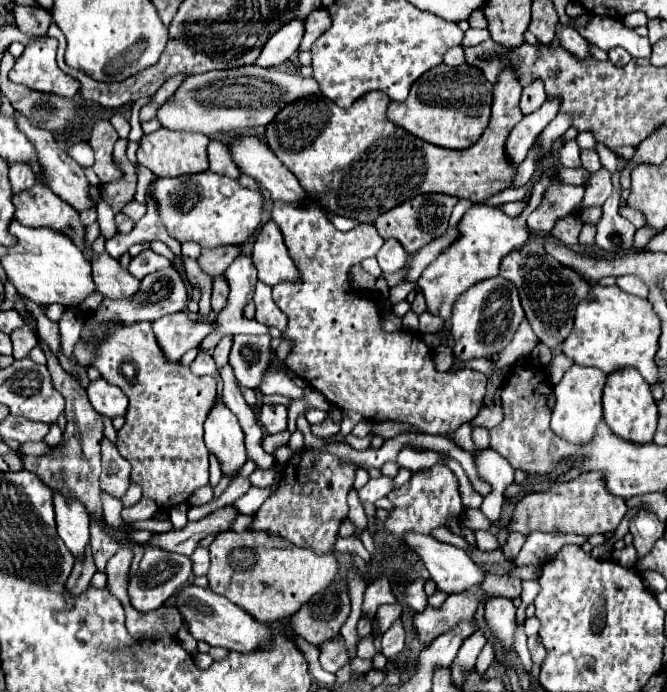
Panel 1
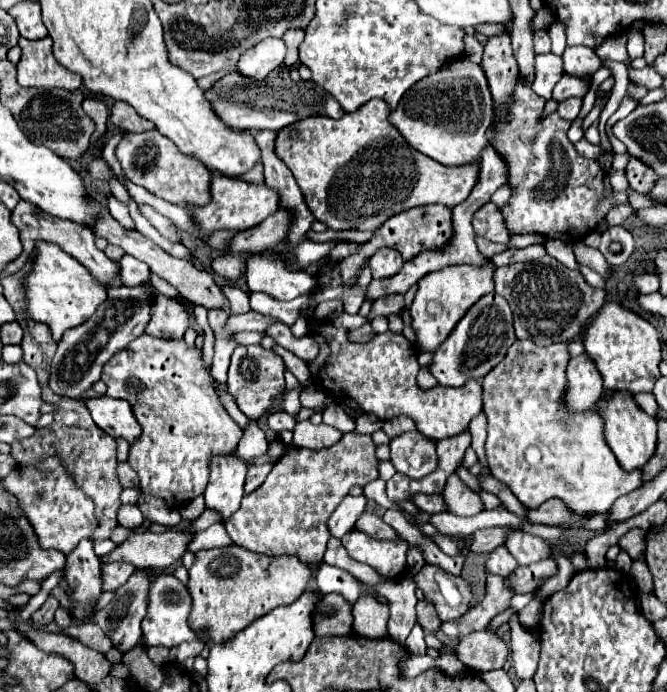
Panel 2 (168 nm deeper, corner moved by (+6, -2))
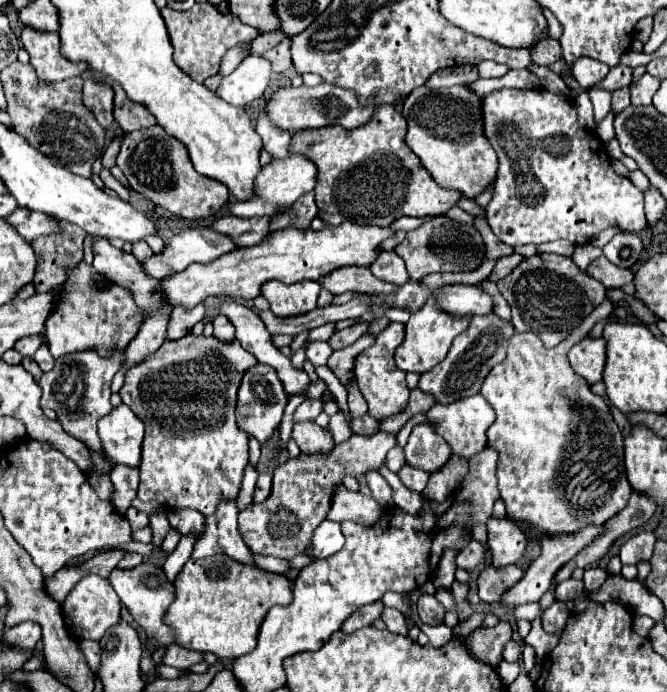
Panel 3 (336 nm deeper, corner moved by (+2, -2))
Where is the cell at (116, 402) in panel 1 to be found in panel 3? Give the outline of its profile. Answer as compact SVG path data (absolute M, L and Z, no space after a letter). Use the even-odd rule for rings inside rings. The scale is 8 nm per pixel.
M123 403L99 421L103 447L111 453L111 457L115 457L117 463L129 467L139 467L143 429L143 423Z

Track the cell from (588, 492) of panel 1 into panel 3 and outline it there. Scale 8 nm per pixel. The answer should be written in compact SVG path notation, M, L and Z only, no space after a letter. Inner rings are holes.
M471 541L471 545L467 545L467 549L461 549L455 557L455 567L457 569L465 569L471 571L473 567L477 567L479 563L483 563L485 557L485 549L483 545L479 545L477 541Z

